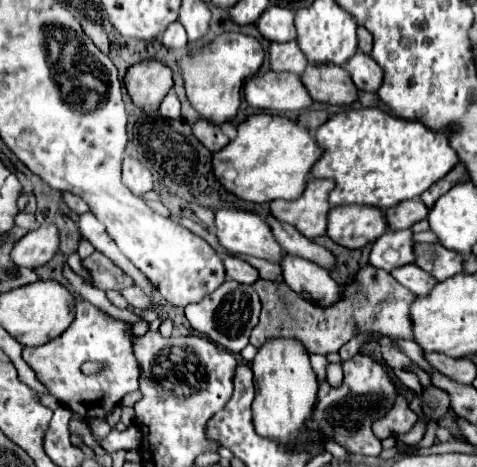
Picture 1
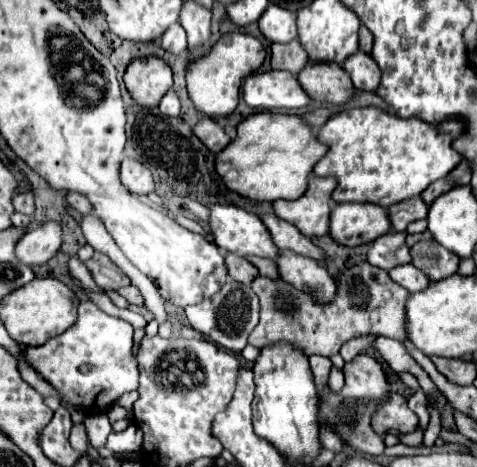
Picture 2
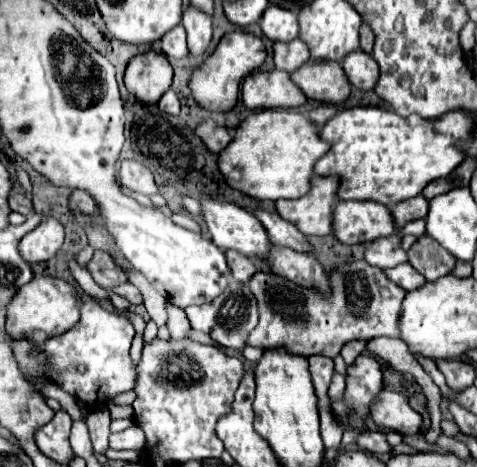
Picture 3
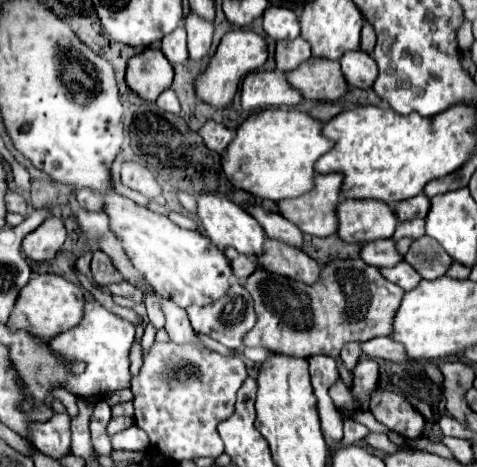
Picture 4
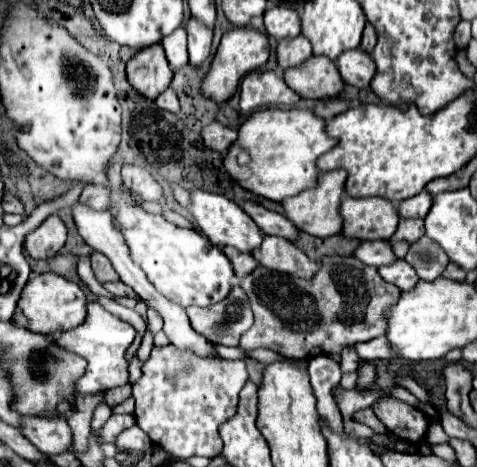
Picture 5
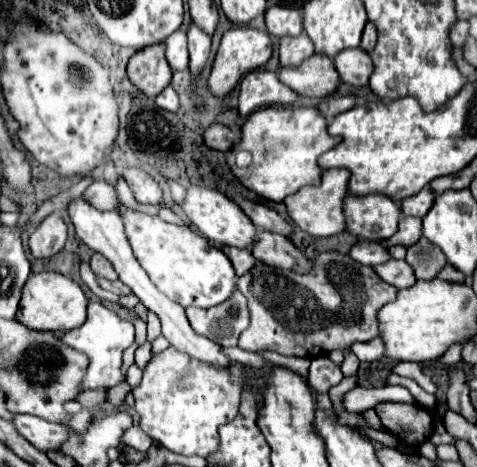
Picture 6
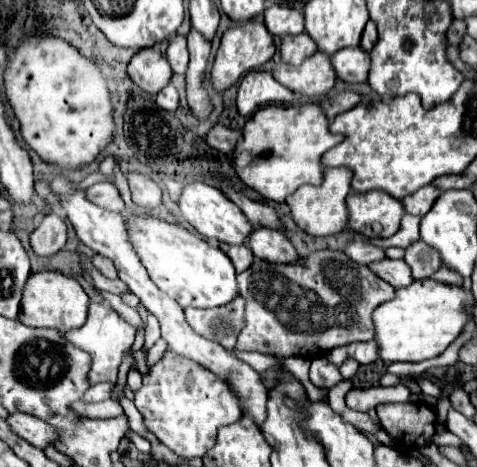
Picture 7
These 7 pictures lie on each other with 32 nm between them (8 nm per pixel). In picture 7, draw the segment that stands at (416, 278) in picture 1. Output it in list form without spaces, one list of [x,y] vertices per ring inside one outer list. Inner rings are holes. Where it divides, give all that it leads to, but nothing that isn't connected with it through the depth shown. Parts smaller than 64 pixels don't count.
[[[382,260],[382,262],[374,262],[370,264],[370,270],[380,276],[382,280],[386,280],[388,284],[392,284],[394,288],[404,288],[410,286],[414,282],[412,272],[408,268],[408,264],[404,260]]]

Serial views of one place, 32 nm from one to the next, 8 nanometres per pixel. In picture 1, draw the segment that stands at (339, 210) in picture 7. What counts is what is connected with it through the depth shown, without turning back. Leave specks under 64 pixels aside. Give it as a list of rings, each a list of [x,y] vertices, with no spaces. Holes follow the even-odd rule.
[[[306,180],[306,188],[298,200],[270,202],[270,216],[280,222],[292,224],[302,236],[316,238],[326,232],[328,192],[334,188],[332,180]]]

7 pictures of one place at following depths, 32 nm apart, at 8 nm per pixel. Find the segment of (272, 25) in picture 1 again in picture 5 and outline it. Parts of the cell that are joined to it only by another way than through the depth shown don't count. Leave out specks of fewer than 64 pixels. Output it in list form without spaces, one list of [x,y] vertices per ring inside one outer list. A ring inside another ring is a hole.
[[[272,6],[264,12],[264,28],[268,36],[280,40],[280,38],[296,38],[300,36],[300,18],[294,10]]]

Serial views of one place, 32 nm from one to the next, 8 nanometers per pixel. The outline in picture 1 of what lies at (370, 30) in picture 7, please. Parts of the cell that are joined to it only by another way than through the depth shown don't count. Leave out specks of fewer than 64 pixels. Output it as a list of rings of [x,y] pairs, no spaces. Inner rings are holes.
[[[358,28],[358,50],[364,54],[372,52],[372,34],[366,28]]]

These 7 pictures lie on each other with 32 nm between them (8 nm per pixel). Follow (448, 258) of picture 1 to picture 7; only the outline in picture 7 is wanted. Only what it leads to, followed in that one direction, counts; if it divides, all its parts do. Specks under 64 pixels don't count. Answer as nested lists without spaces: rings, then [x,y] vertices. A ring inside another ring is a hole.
[[[418,240],[412,246],[408,246],[404,260],[412,268],[412,276],[416,280],[430,278],[442,266],[440,256],[436,256],[436,252],[432,252],[432,248],[424,244],[424,240]]]

